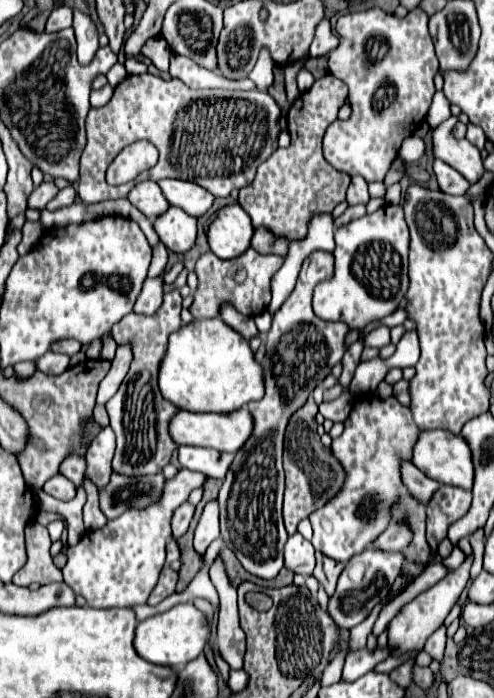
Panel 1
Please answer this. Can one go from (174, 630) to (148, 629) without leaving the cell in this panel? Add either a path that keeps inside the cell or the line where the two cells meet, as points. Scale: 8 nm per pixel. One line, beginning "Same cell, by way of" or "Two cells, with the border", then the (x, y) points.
Same cell, by way of (161, 628)

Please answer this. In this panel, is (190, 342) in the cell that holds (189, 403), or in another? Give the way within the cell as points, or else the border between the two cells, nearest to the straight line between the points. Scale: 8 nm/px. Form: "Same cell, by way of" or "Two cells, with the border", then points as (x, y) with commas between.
Same cell, by way of (195, 399)

